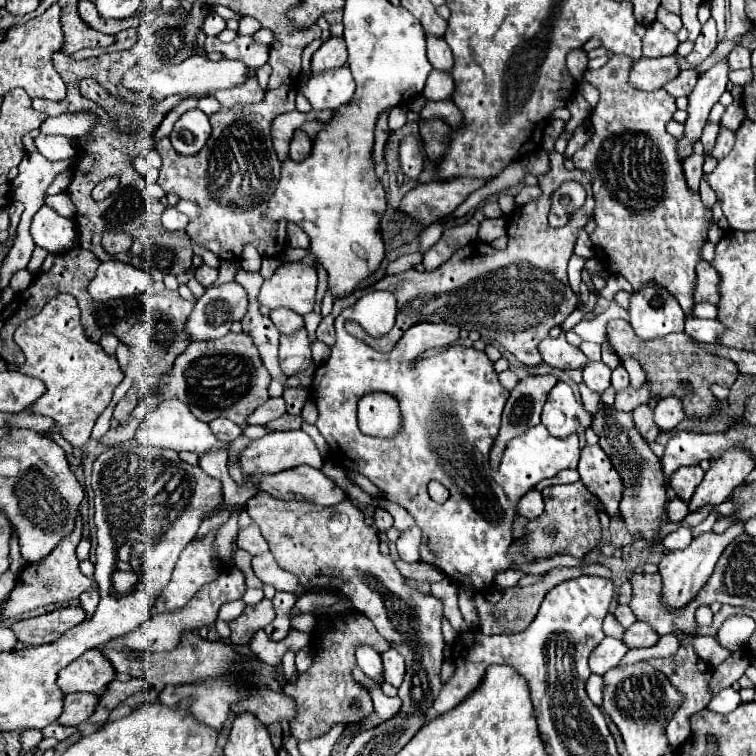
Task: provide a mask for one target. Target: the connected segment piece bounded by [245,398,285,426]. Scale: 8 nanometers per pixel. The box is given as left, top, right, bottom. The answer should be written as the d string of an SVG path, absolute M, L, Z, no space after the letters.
M269 398L263 406L253 410L253 414L249 414L249 418L245 422L263 426L263 424L267 424L267 422L271 422L283 414L285 414L285 400L283 398Z

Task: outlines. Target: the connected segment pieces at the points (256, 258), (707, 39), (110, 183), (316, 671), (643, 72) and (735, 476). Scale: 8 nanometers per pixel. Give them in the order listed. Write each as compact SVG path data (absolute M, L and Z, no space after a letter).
M247 246L247 248L243 250L241 268L247 270L247 272L259 272L259 270L261 270L261 256L259 256L251 246Z
M709 18L703 24L703 30L699 34L699 38L695 40L695 48L691 50L691 54L685 58L689 64L697 66L701 64L713 50L717 48L717 28L715 28L715 20Z
M117 176L108 177L91 190L91 198L93 200L103 200L103 198L107 198L115 192L118 187L119 178Z
M349 612L339 618L317 618L315 638L311 640L311 646L315 648L315 662L307 672L299 676L295 684L283 686L283 692L291 696L297 706L297 718L293 718L289 726L291 734L299 742L325 734L337 722L349 722L349 724L361 722L373 712L367 688L357 684L355 678L351 676L351 668L355 666L353 650L361 642L373 646L379 654L387 652L389 648L387 640L383 640L383 636L375 630L373 622L369 622L365 614Z
M675 56L665 58L639 58L631 70L631 84L639 90L653 92L663 88L669 80L673 80L681 72Z
M733 448L723 458L711 460L713 468L705 474L703 482L697 486L689 506L689 512L699 512L703 506L717 506L729 498L735 486L739 486L745 476L755 468L753 458L741 448Z

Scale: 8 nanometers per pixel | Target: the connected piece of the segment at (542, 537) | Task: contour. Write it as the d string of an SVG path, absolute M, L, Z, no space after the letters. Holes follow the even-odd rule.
M565 484L565 486L549 486L543 490L545 512L527 524L521 552L525 558L551 558L557 554L569 554L573 558L585 558L593 548L601 542L601 526L599 512L605 512L605 506L581 484ZM597 500L597 510L595 510Z

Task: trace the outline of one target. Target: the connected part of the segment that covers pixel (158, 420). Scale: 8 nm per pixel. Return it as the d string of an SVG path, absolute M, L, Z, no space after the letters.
M163 400L153 412L149 412L143 422L139 424L133 440L139 446L153 446L153 448L165 448L165 450L191 450L197 454L203 454L211 448L227 448L223 442L217 442L213 434L209 434L209 426L197 418L193 418L189 406L181 400Z

